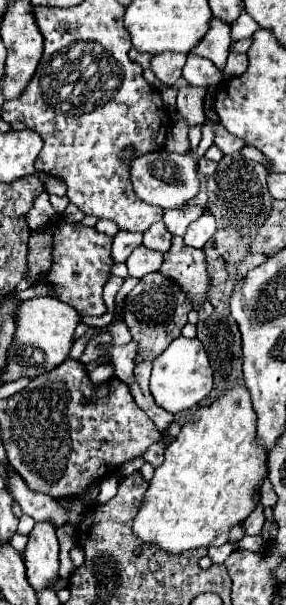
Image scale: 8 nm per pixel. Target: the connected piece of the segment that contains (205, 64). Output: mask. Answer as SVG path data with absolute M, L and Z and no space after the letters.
M187 54L187 62L183 66L183 78L191 86L213 86L223 80L223 74L215 68L215 64L197 54Z

